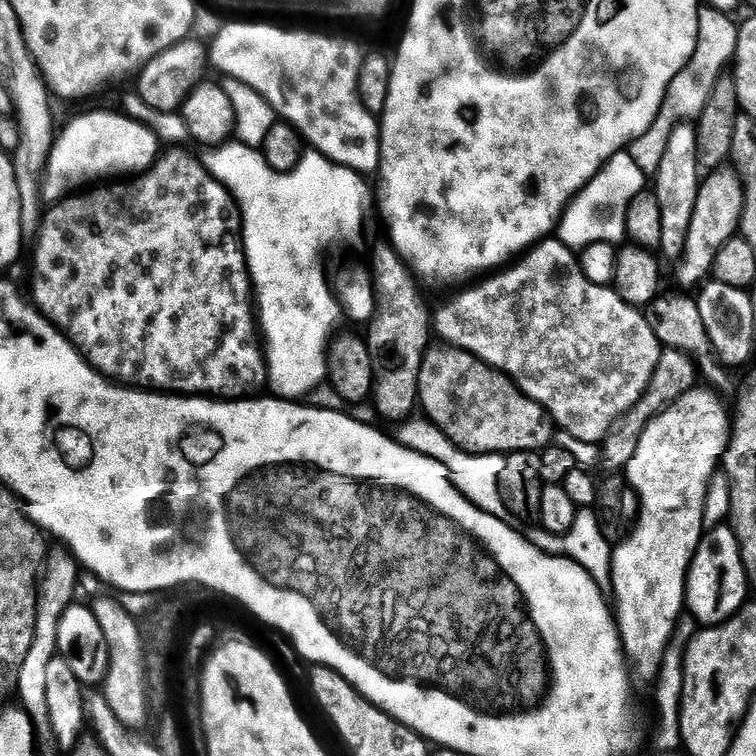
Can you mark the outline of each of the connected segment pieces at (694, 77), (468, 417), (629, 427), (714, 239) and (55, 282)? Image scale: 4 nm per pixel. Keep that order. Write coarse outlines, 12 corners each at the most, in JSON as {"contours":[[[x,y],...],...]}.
{"contours":[[[701,7],[690,62],[626,151],[654,178],[670,136],[700,119],[736,58],[737,21]],[[443,342],[423,415],[474,456],[540,452],[551,416],[505,372]],[[663,349],[642,399],[609,433],[605,460],[620,470],[653,417],[692,391],[693,358]],[[735,167],[701,179],[676,280],[703,285],[740,232],[744,182]],[[199,155],[51,205],[35,307],[101,376],[265,391]]]}

